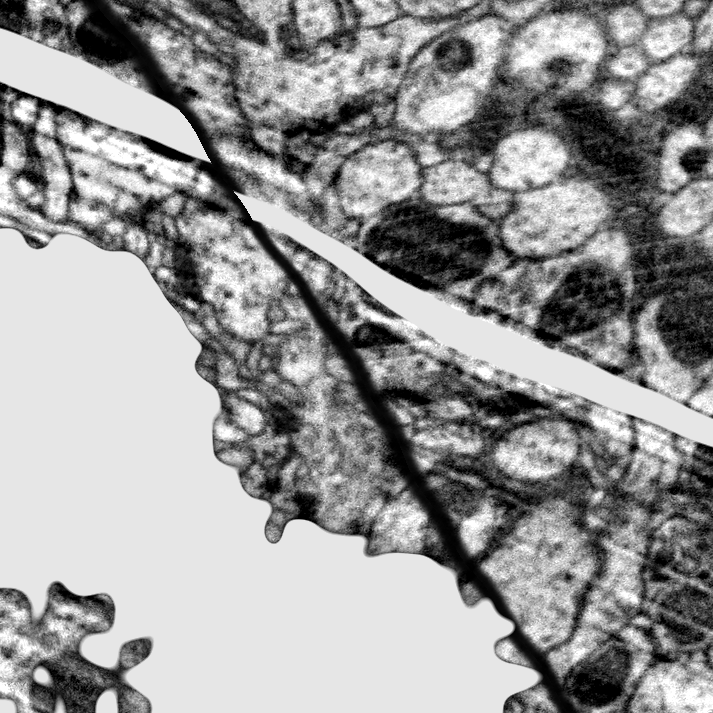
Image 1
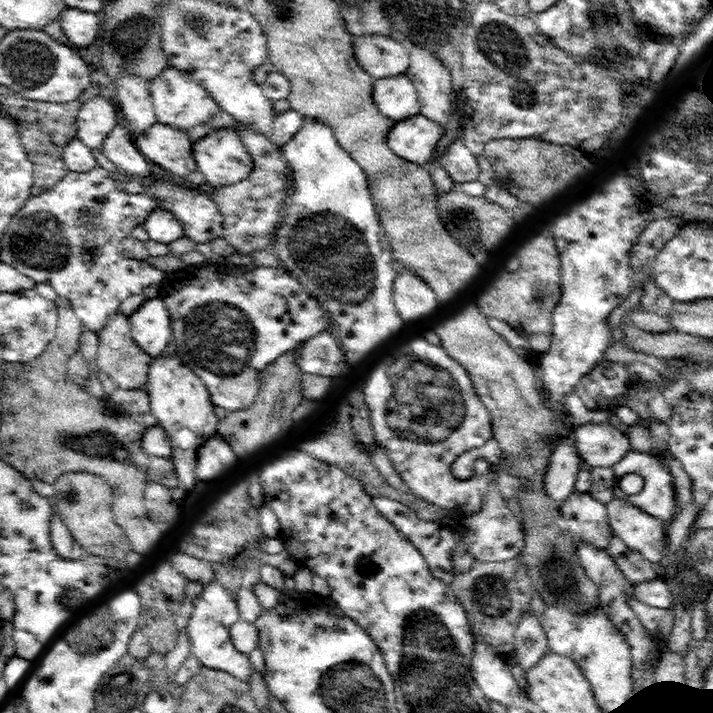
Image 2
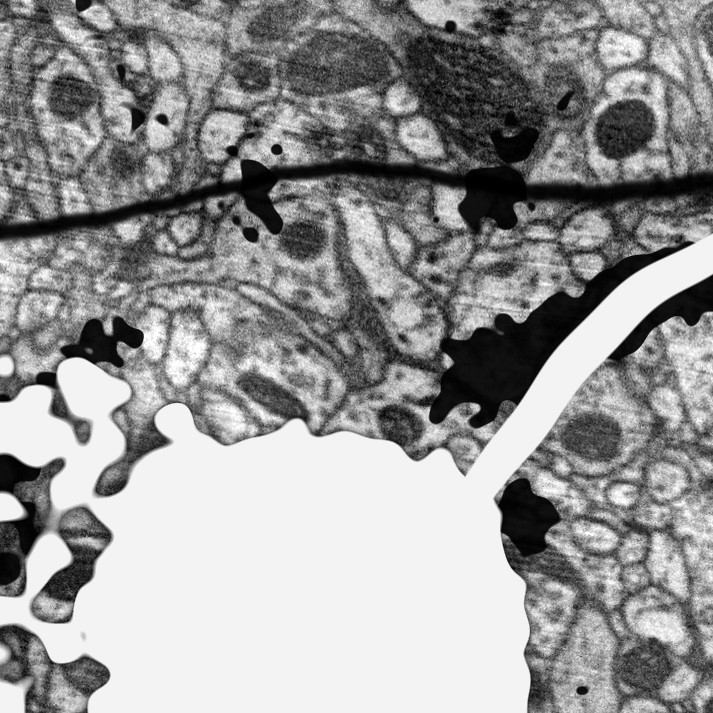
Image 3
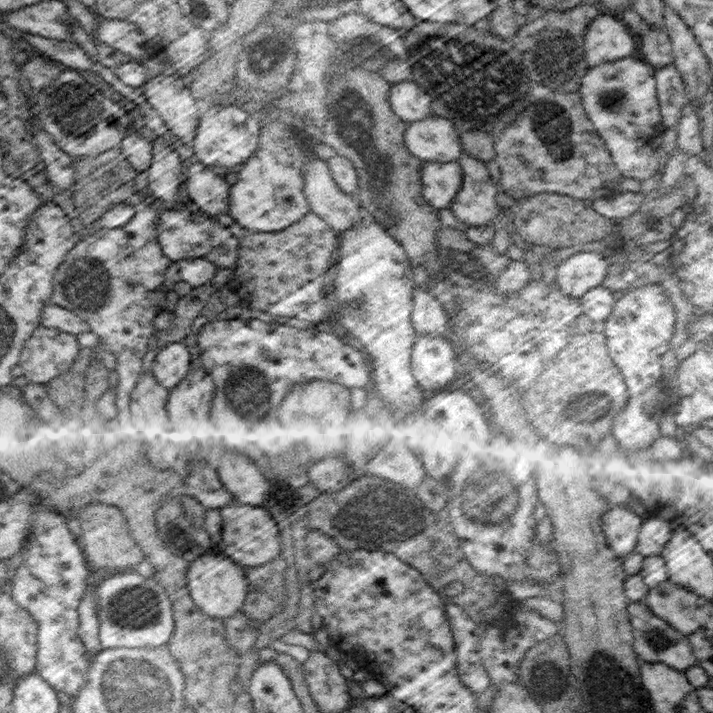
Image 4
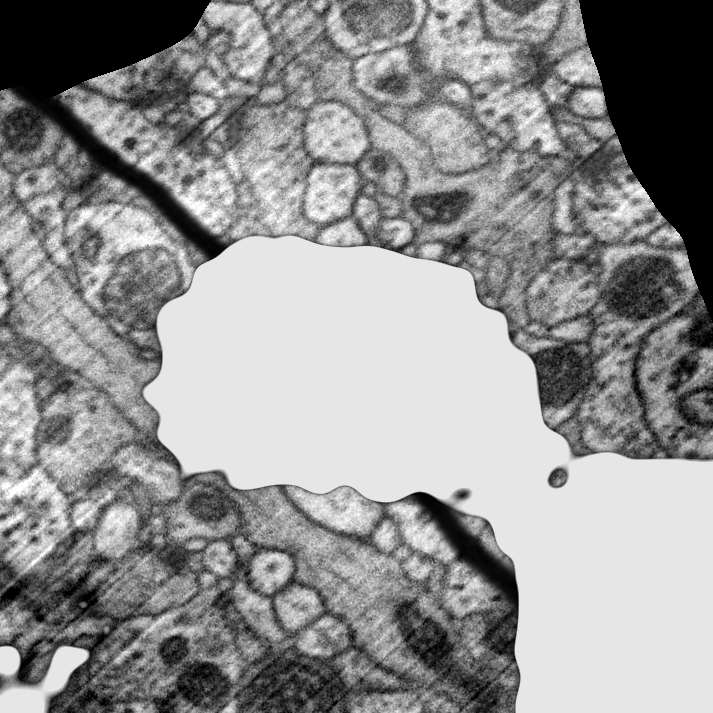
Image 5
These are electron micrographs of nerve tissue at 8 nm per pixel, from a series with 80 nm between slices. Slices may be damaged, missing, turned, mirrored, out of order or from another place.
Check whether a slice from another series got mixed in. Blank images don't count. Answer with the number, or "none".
1

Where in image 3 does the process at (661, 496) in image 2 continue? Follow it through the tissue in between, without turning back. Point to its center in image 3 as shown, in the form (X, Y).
(667, 565)

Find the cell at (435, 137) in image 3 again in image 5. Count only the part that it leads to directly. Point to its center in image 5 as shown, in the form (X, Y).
(296, 606)

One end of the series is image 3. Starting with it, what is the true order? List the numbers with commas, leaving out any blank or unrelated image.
3, 4, 5, 2

